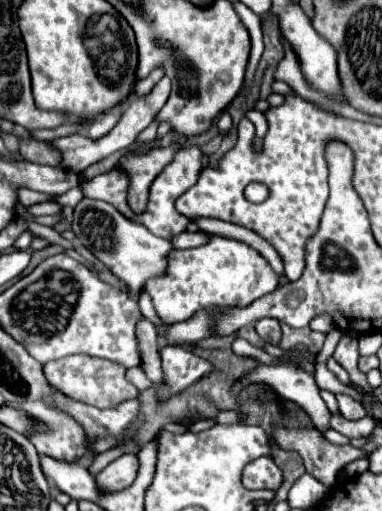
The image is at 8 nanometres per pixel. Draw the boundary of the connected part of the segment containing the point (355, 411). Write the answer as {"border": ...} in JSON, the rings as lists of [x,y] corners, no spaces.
{"border":[[[339,393],[337,401],[339,401],[339,411],[341,411],[343,417],[347,417],[347,419],[361,419],[363,417],[365,409],[363,409],[363,405],[357,399]]]}

